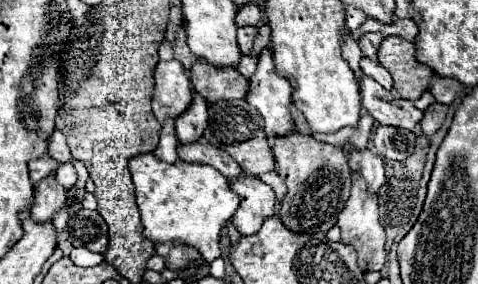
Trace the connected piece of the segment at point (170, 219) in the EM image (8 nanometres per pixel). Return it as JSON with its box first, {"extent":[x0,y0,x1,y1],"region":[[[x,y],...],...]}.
{"extent":[129,154,239,262],"region":[[[139,154],[129,162],[135,184],[137,206],[141,210],[143,236],[153,244],[183,242],[197,248],[207,262],[221,256],[221,228],[239,208],[239,196],[233,194],[229,182],[219,170],[201,164],[177,162],[167,164],[153,154]]]}

